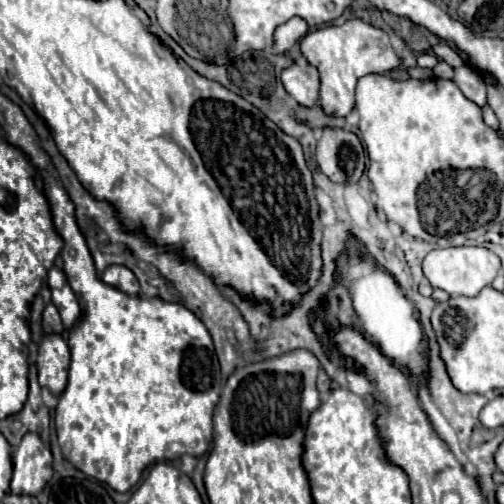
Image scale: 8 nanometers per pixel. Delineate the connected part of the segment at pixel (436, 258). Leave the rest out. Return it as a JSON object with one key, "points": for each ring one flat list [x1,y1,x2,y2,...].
{"points":[[460,246,432,250,424,258,424,276,434,288,446,290,450,296,476,296,484,286,490,286,500,272,500,258,482,246]]}

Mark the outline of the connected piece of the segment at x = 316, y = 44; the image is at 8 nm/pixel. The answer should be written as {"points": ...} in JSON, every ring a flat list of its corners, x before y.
{"points":[[352,18,346,20,342,26,326,26,314,32,308,32,302,38,302,54,310,64,314,64,320,72,320,106,324,108,326,114,332,116,348,116,350,110,354,108,354,88,356,80,366,74,384,74,402,64,398,54,394,52,390,44,390,36,374,28,372,24]]}

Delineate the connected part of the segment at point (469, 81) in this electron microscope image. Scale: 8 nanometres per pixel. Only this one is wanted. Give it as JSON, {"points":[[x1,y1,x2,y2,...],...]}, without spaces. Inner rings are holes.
{"points":[[470,66,454,68,452,82,462,90,462,94,466,98,476,102,478,106,486,106,486,84,474,68,470,68]]}

